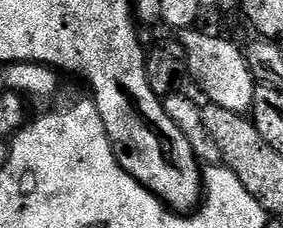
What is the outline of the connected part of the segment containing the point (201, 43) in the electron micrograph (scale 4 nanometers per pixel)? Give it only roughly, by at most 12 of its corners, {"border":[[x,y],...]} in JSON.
{"border":[[198,27],[180,37],[209,104],[249,114],[245,52]]}

